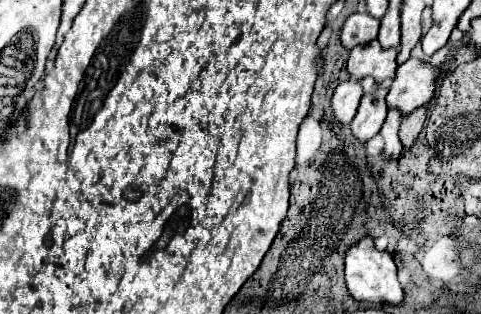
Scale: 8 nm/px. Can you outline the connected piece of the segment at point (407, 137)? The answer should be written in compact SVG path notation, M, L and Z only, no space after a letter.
M419 107L419 111L413 111L411 115L407 115L407 119L401 121L401 127L399 127L399 139L401 139L401 145L403 149L409 149L415 139L419 137L421 133L421 127L425 123L425 113L427 113L427 107Z

